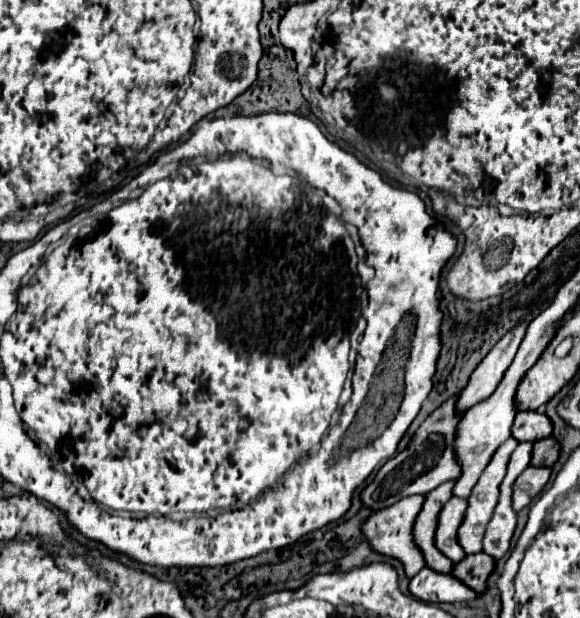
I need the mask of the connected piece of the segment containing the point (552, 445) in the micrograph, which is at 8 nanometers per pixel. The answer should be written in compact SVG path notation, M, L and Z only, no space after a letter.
M552 436L544 438L540 442L534 442L532 444L532 460L530 460L530 464L550 468L558 460L558 452L560 452L560 446Z

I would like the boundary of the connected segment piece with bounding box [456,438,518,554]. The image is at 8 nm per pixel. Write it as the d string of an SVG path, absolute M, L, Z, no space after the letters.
M508 438L488 462L484 474L480 476L478 484L474 486L472 494L468 496L468 510L464 514L464 522L456 534L458 544L464 548L466 554L476 554L482 550L482 538L486 524L492 518L492 510L498 502L498 486L506 474L506 466L510 460L512 450L518 446L514 438Z

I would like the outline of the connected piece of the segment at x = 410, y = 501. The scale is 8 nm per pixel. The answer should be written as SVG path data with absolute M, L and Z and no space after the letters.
M408 496L408 498L402 498L400 502L396 502L390 508L384 508L384 510L378 510L378 512L370 514L362 522L362 536L370 544L370 548L374 552L378 552L378 554L384 554L388 558L400 560L402 566L404 566L406 578L416 576L424 568L424 556L422 556L422 552L412 542L414 520L416 520L422 504L424 504L424 496Z

